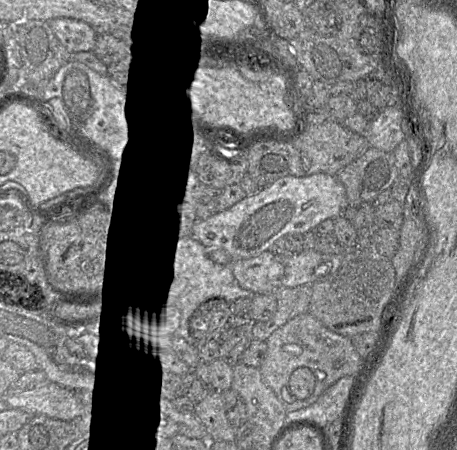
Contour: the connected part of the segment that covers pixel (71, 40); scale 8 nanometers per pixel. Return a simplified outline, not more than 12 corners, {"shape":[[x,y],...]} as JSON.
{"shape":[[70,18],[47,24],[69,53],[92,51],[97,32]]}

